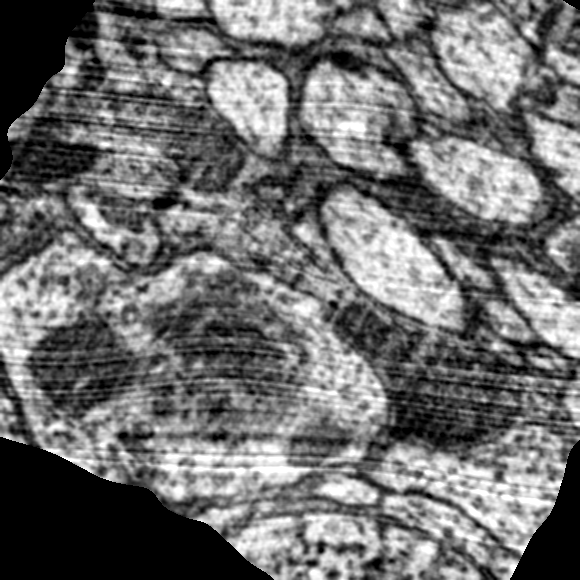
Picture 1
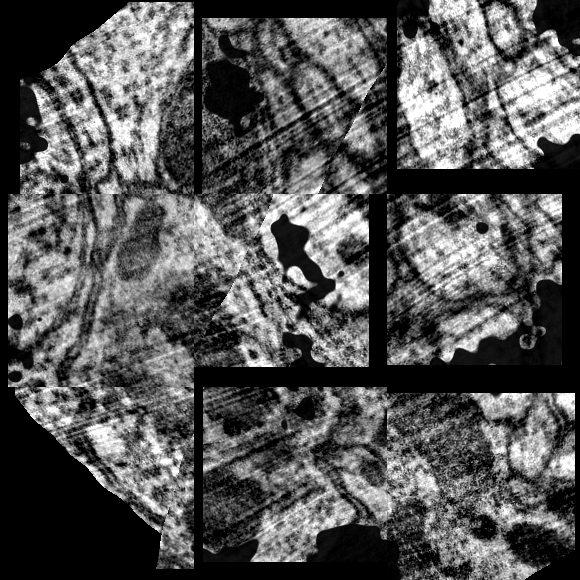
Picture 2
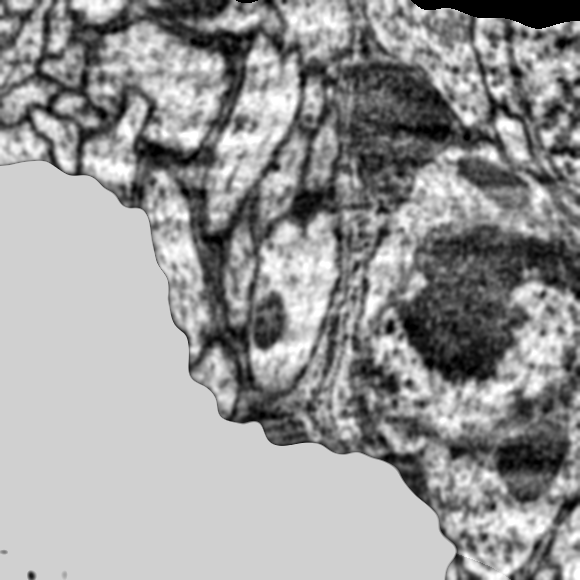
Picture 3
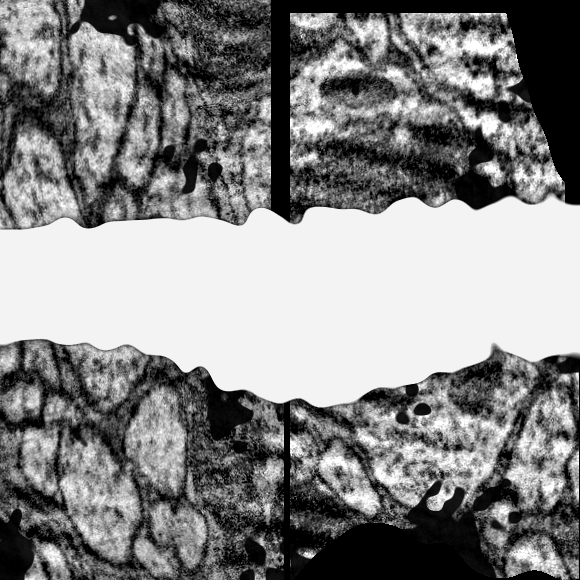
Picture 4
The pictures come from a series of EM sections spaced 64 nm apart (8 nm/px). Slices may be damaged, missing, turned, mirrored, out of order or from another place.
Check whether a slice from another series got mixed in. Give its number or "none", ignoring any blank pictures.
none

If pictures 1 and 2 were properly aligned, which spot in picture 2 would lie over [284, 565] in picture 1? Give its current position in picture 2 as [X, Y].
[32, 262]

